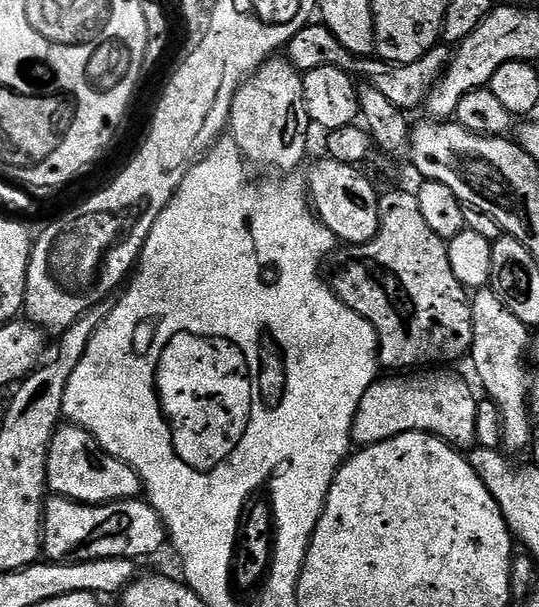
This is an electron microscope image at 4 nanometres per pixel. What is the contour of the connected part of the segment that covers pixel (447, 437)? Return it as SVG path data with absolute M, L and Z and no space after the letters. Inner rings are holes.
M439 367L434 371L407 371L402 375L383 375L376 379L369 391L361 395L361 407L357 407L351 428L352 442L366 447L402 433L430 433L460 451L470 450L477 442L480 398L475 397L465 378L445 370Z

